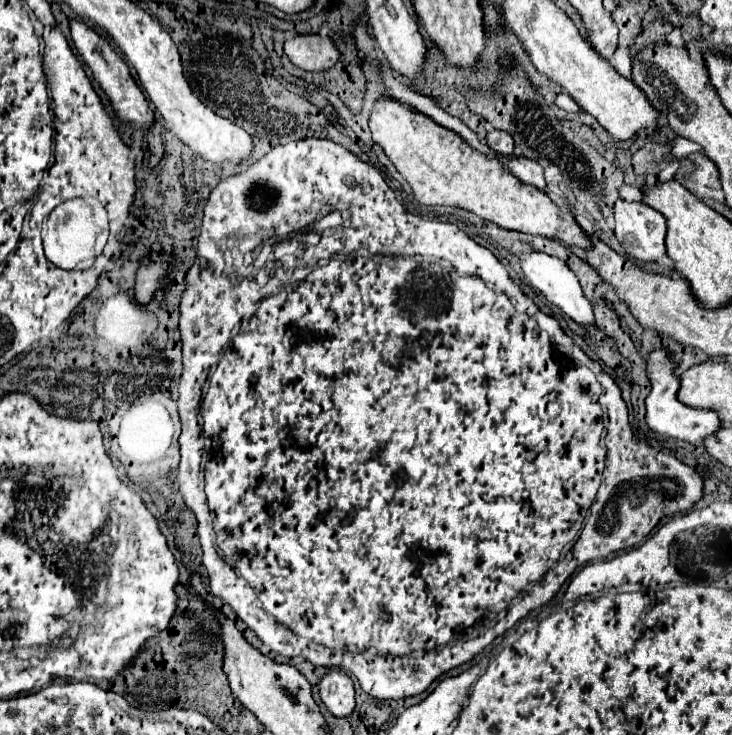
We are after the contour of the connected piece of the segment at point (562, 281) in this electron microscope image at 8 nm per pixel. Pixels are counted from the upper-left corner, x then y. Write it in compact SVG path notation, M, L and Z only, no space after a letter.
M531 252L529 256L525 256L521 260L521 268L523 268L523 274L525 278L529 280L529 284L543 292L545 298L555 304L559 310L563 310L571 320L575 320L579 326L583 328L589 328L595 324L595 316L593 316L593 308L591 308L591 302L583 296L583 290L579 286L579 280L577 276L567 268L567 264L555 256L547 256L547 254L539 254L539 252Z

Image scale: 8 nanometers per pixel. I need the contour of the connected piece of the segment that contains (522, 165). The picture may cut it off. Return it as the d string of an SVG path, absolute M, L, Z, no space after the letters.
M513 156L509 160L509 170L519 180L523 180L525 184L531 184L531 186L535 186L539 190L547 190L545 178L543 178L543 168L535 160L529 160L525 156Z

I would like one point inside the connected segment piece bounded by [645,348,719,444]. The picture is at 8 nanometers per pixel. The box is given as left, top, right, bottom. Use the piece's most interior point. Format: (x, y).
(665, 414)

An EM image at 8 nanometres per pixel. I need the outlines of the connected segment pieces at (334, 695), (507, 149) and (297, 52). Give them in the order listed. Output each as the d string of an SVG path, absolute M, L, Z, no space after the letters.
M331 670L321 676L319 696L329 712L337 718L349 716L355 708L355 690L353 680L343 670Z
M489 130L487 132L487 144L497 154L513 154L513 138L511 138L509 132Z
M301 34L287 38L283 50L293 66L307 72L327 70L339 60L339 50L331 42L331 38L323 38L319 34Z

